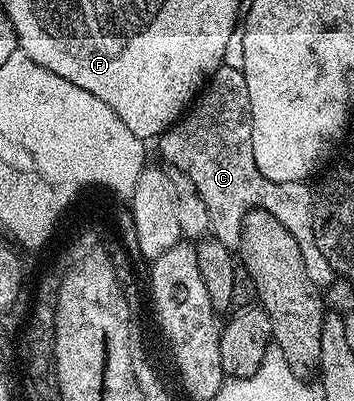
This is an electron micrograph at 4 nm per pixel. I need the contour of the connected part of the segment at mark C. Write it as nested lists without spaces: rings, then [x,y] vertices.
[[[220,66],[209,76],[204,87],[194,98],[185,114],[164,131],[156,140],[155,146],[161,155],[174,168],[174,172],[185,175],[199,189],[199,197],[203,197],[203,205],[207,205],[209,225],[212,238],[222,246],[233,249],[241,241],[241,222],[249,211],[258,209],[271,213],[277,218],[295,241],[299,241],[299,253],[303,253],[303,265],[307,269],[307,277],[311,277],[313,286],[325,289],[335,276],[327,257],[319,253],[319,245],[315,245],[315,229],[313,228],[313,191],[308,182],[272,183],[255,165],[255,153],[251,149],[251,101],[247,97],[247,81],[239,68]]]

